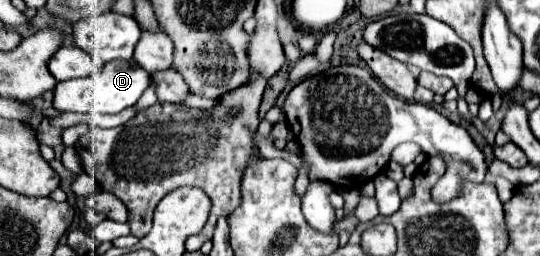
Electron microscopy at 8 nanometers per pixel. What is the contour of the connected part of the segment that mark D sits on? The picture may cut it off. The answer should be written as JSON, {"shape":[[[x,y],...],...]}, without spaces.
{"shape":[[[115,59],[115,61],[109,61],[103,67],[103,71],[97,69],[89,77],[57,83],[55,85],[57,95],[53,99],[53,107],[57,107],[57,111],[77,113],[119,113],[125,107],[135,105],[143,95],[143,91],[149,87],[149,83],[151,83],[151,75],[145,73],[145,69],[141,69],[133,59],[131,61]]]}

